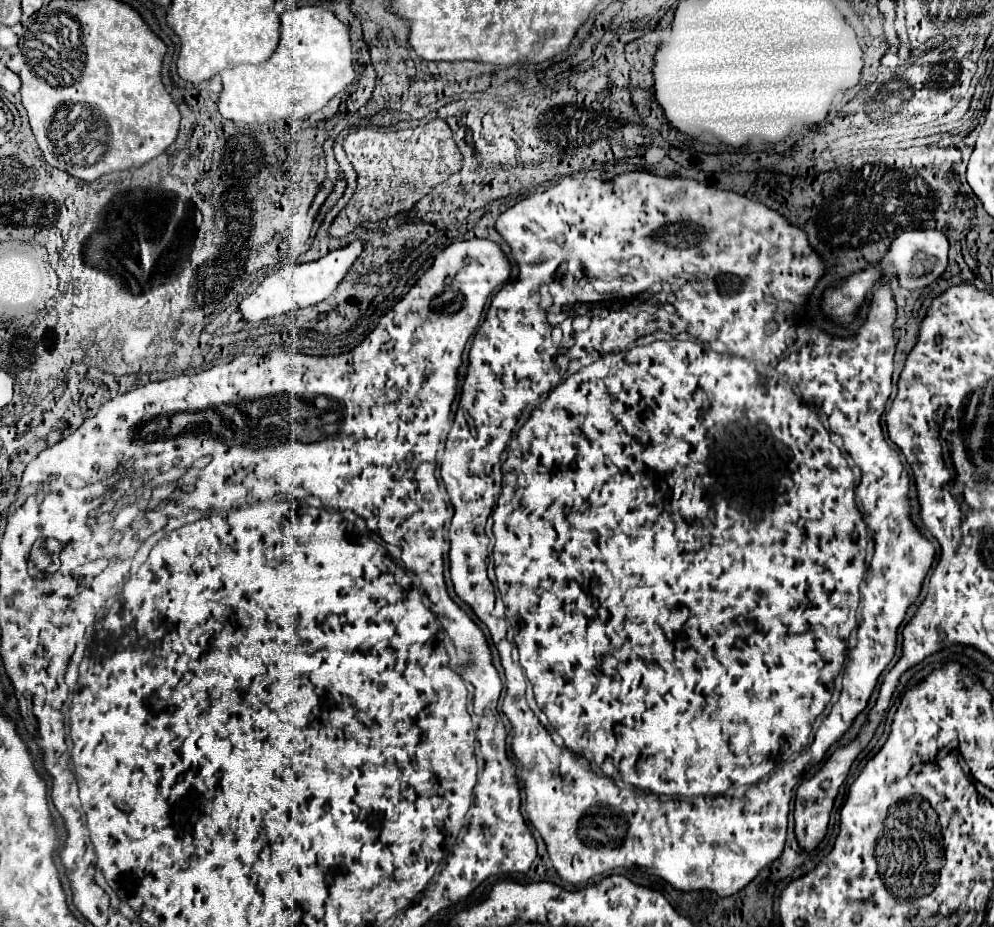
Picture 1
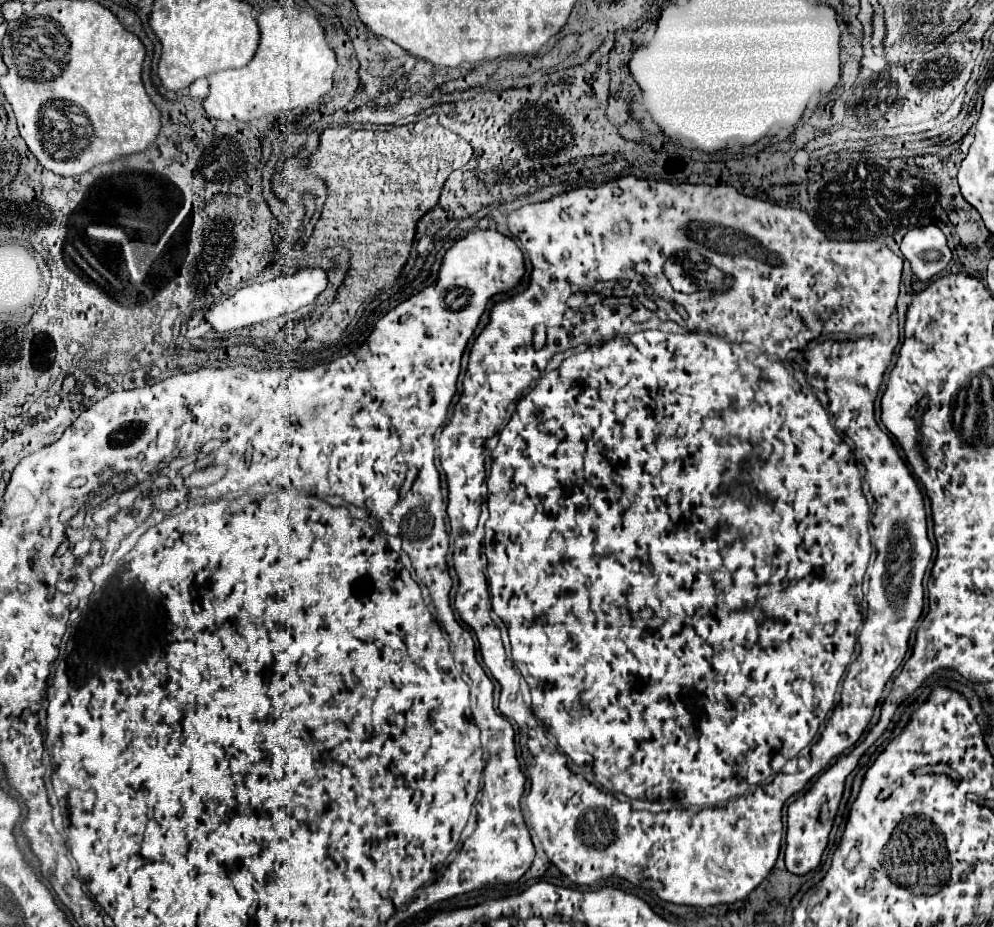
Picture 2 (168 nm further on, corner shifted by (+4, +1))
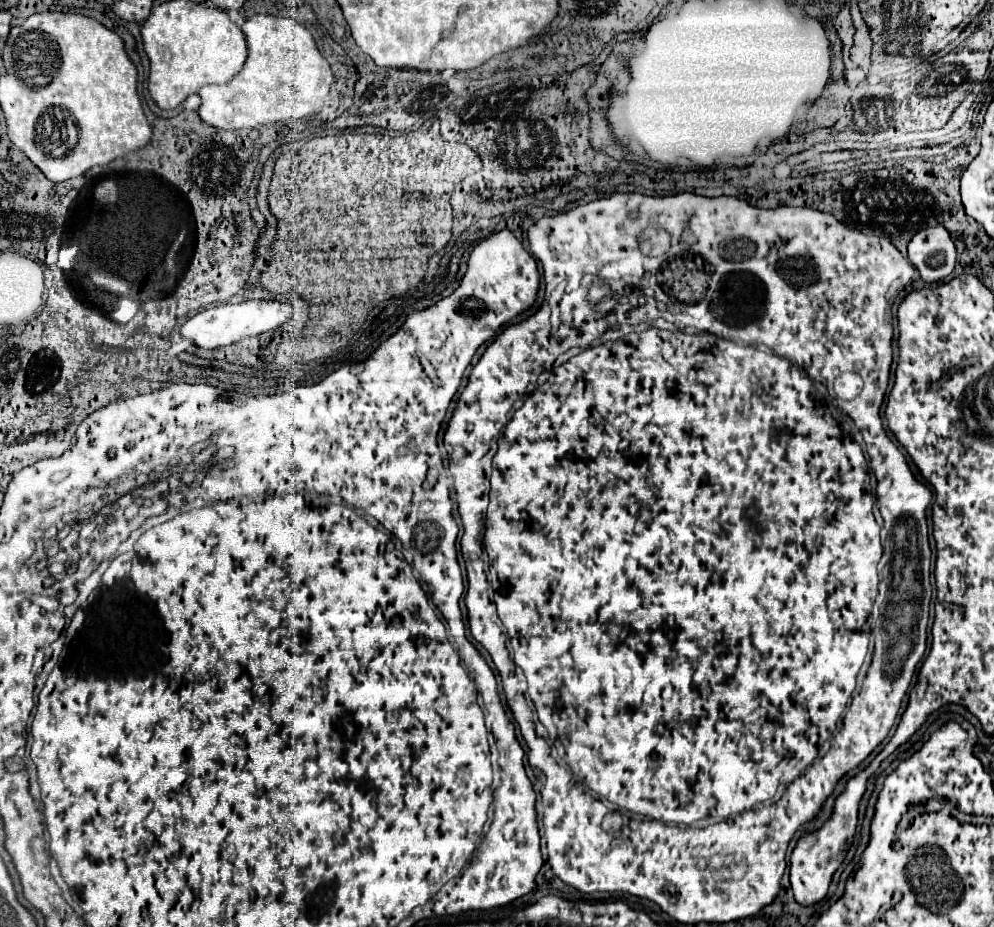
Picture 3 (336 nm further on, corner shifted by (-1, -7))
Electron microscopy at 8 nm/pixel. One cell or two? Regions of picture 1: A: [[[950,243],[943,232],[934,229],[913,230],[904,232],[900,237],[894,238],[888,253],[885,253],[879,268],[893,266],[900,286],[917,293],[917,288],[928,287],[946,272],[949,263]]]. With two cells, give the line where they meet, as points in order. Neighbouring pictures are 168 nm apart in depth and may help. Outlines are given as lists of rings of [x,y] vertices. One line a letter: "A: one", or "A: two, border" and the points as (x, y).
A: one

